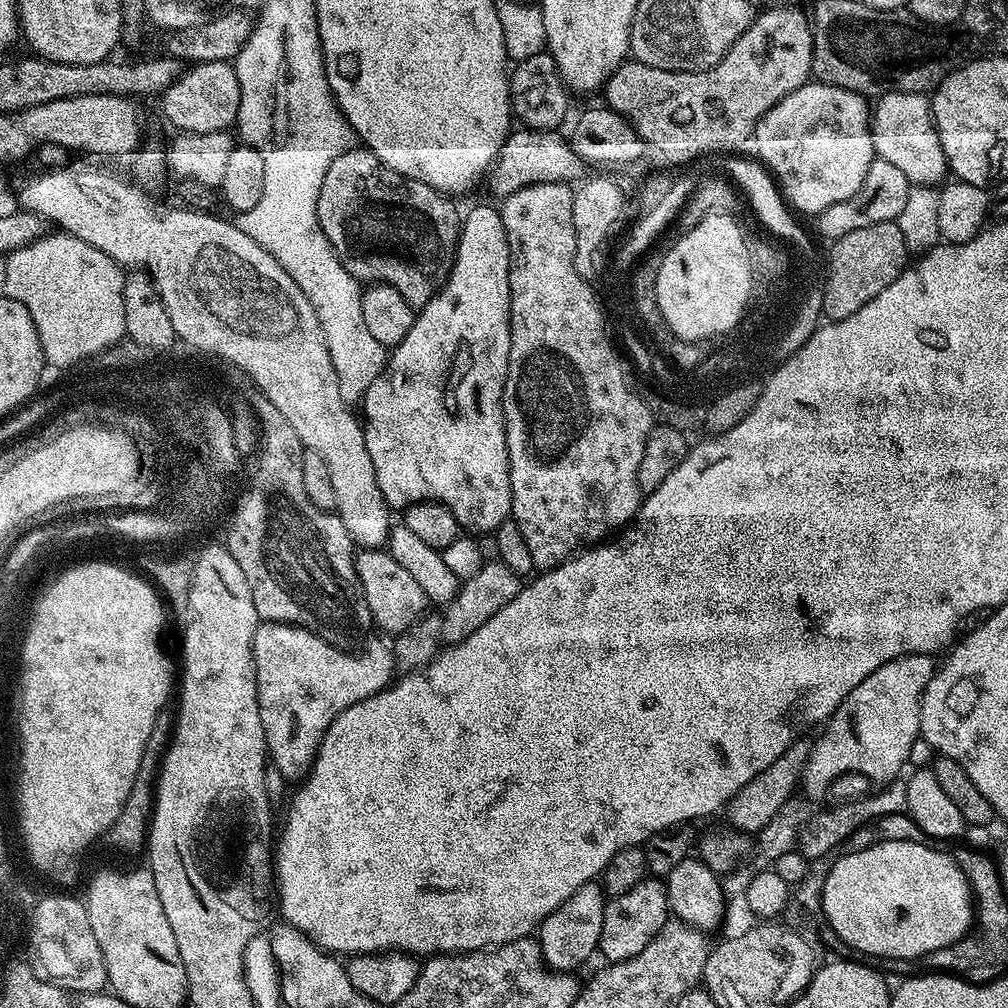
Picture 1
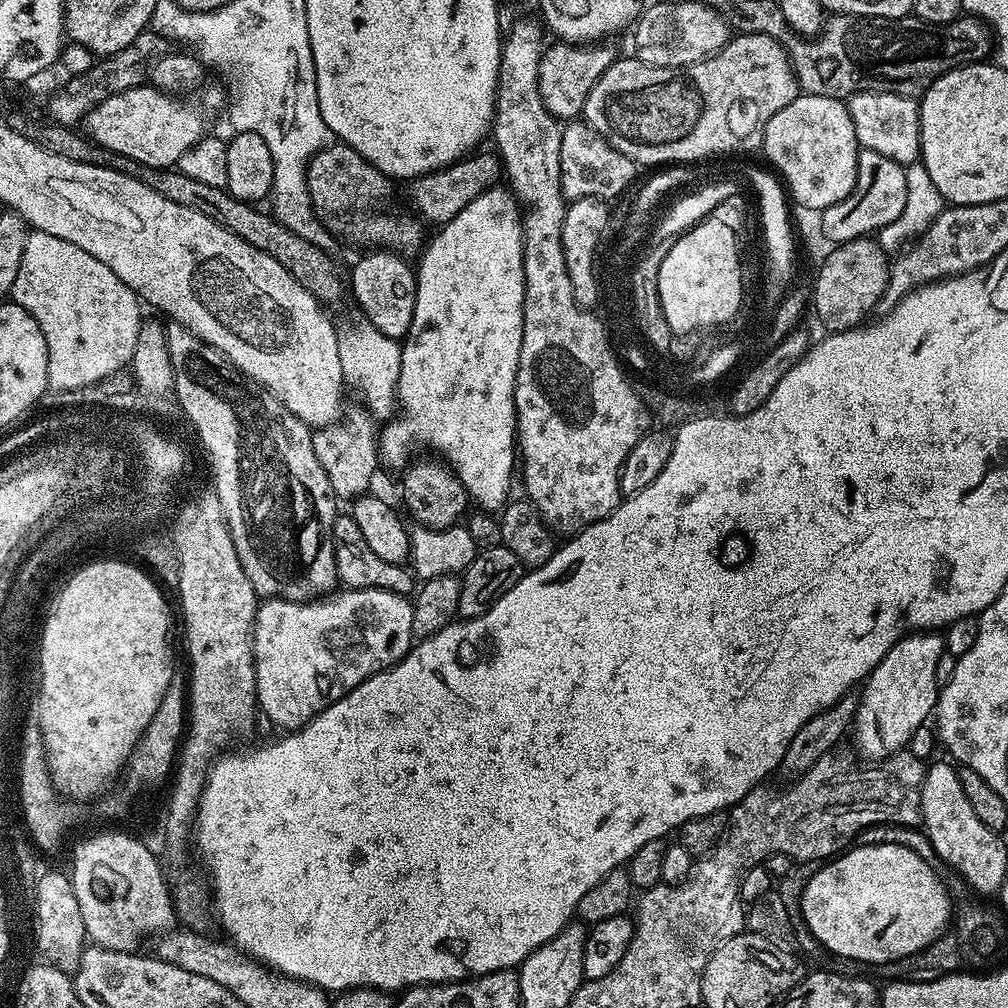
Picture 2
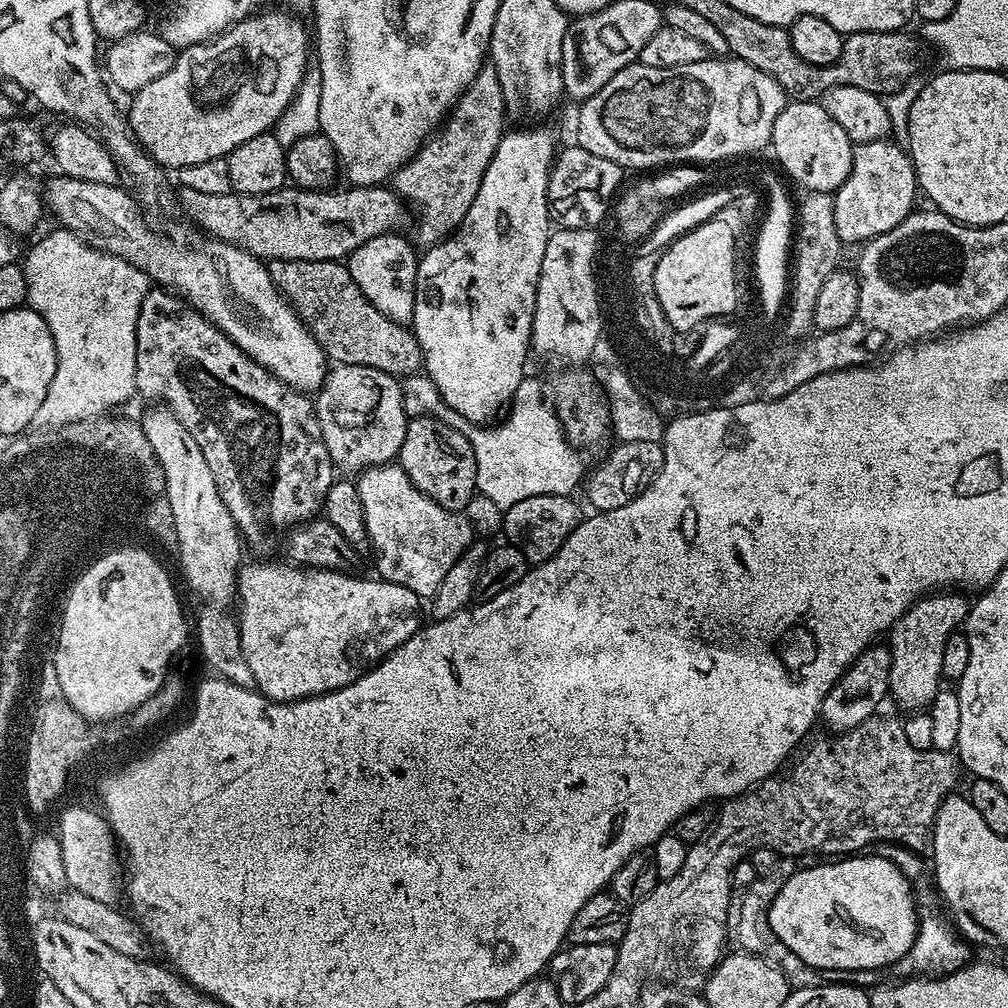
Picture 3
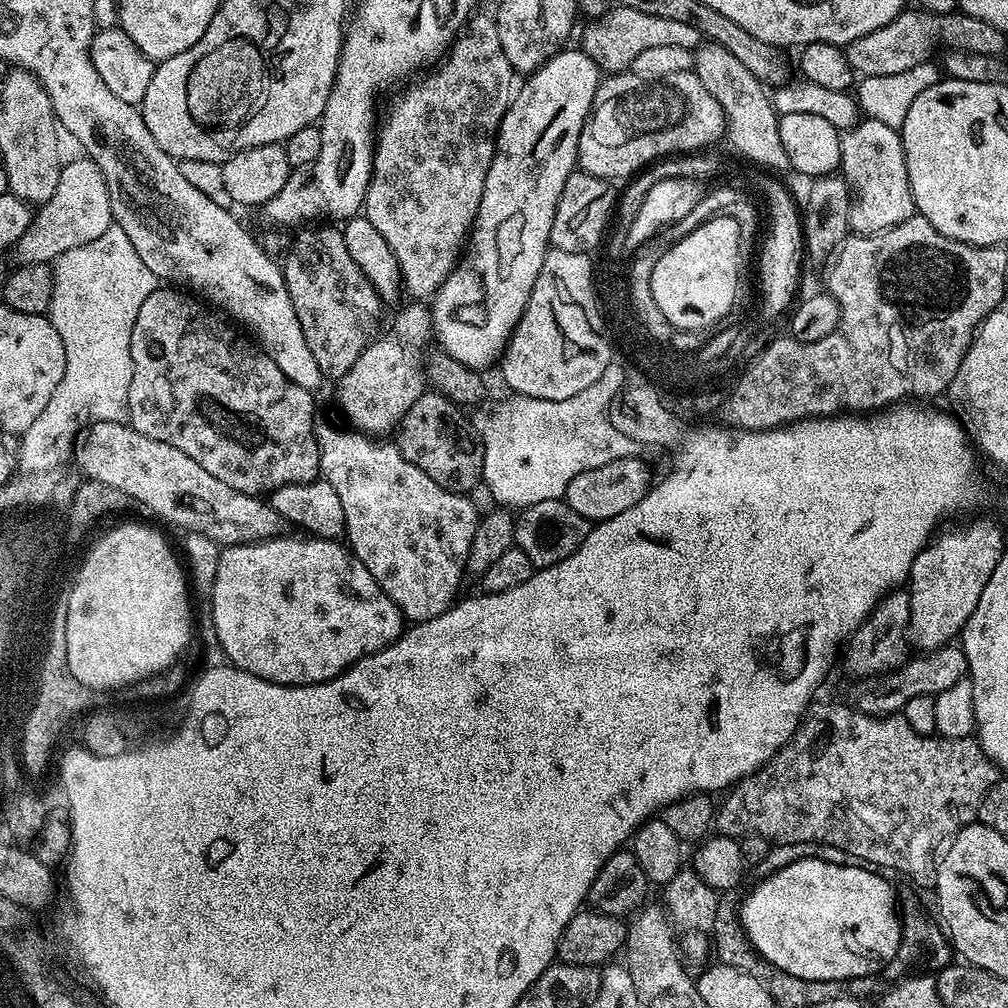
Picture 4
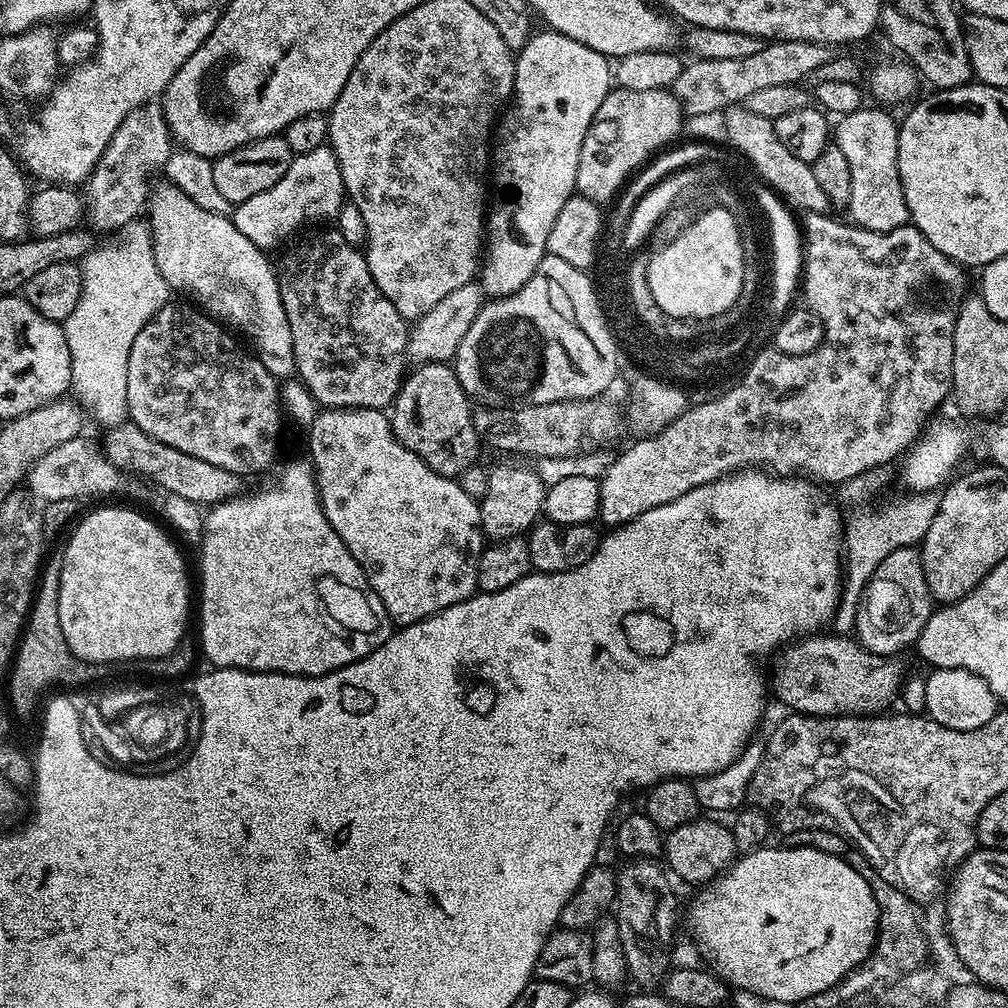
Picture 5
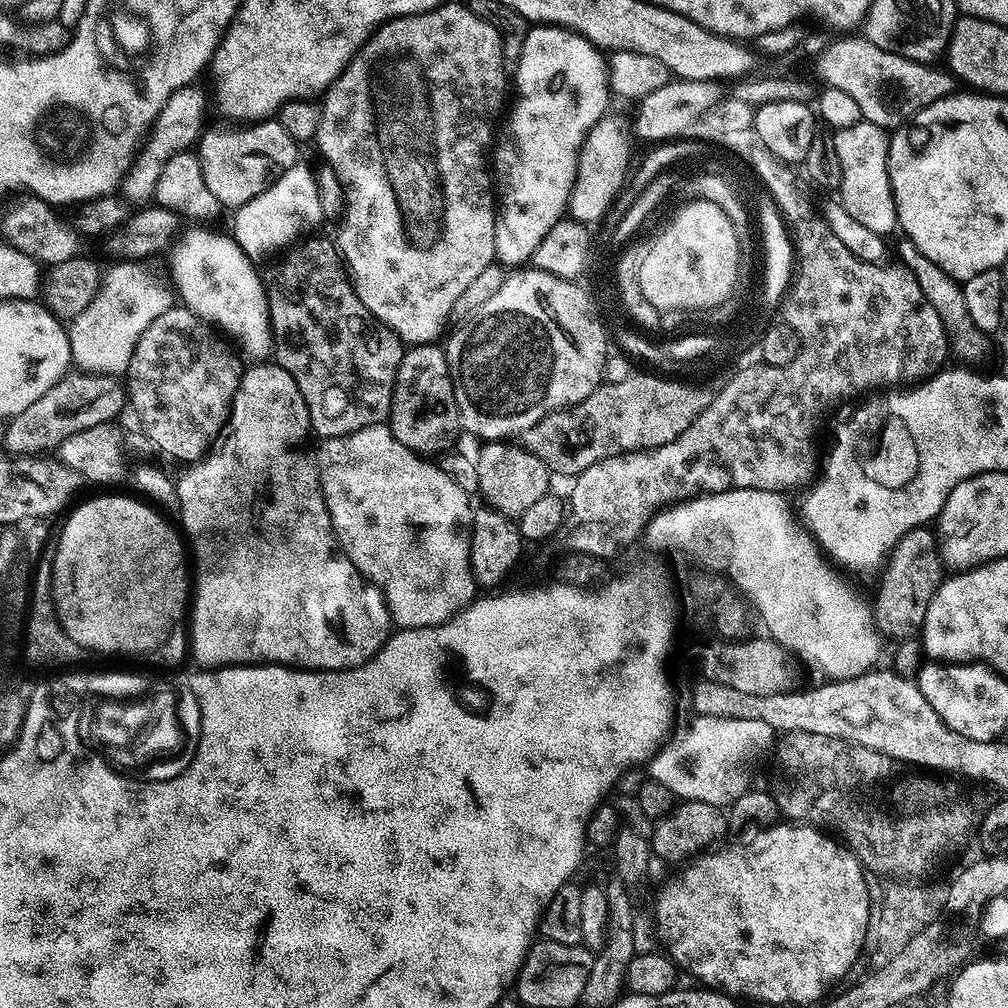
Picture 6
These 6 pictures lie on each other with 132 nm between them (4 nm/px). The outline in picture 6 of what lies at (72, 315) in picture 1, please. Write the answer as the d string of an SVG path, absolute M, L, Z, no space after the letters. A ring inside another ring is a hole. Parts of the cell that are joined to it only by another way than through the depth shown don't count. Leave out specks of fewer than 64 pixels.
M116 262L109 272L107 269L94 302L67 325L72 363L77 369L115 377L127 373L130 358L134 358L134 348L142 334L146 334L150 322L173 307L171 296L158 285L151 284L140 268L136 262Z

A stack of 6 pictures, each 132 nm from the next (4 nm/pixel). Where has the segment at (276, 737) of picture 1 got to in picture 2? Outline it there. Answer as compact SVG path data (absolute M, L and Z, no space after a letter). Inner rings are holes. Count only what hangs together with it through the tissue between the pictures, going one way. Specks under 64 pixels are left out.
M350 588L333 591L327 596L321 596L311 602L299 600L282 600L268 598L257 607L256 624L252 628L252 653L256 663L256 702L261 713L264 712L280 727L280 730L295 730L309 722L324 708L328 708L334 701L341 700L346 693L354 690L366 678L375 672L383 672L397 664L408 652L414 643L412 634L412 605L413 601L407 595L391 592L385 588Z

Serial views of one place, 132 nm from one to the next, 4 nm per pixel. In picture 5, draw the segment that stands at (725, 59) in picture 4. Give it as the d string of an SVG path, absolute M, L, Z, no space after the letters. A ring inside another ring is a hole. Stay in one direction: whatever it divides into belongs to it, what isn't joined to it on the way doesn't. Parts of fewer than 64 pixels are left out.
M732 106L723 115L724 128L729 142L748 160L758 172L757 177L779 194L789 207L801 212L827 213L831 209L829 199L818 184L812 165L795 158L794 154L778 140L775 123L754 114L744 106Z

